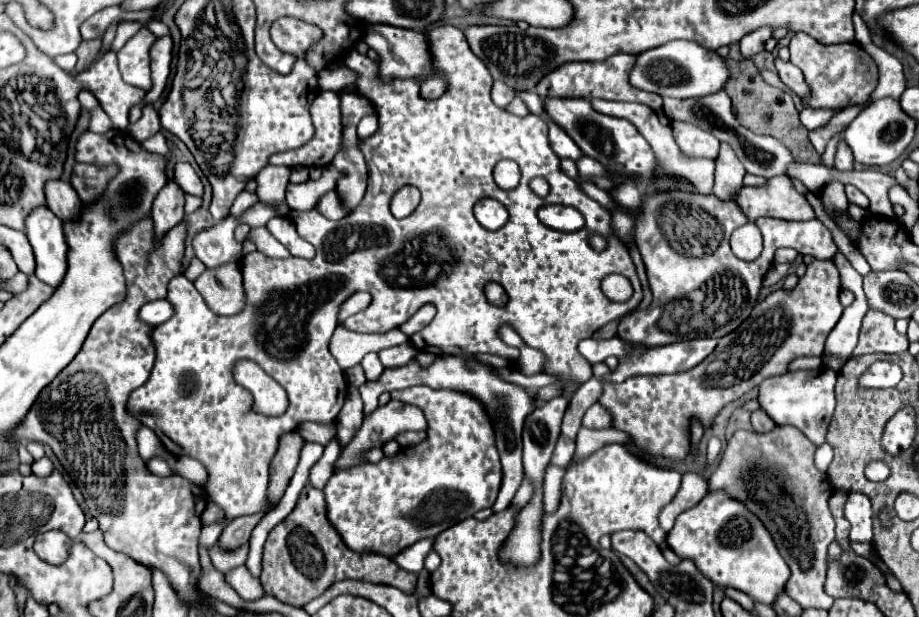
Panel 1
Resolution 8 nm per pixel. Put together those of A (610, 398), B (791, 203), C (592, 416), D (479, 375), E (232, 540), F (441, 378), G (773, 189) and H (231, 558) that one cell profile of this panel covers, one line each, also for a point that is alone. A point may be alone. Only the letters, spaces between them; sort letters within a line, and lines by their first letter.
A
B G
C
D F
E
H

